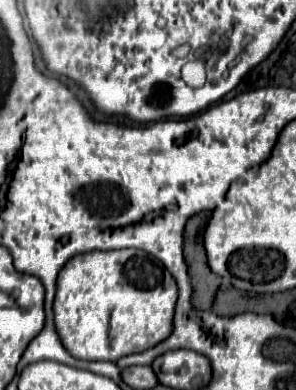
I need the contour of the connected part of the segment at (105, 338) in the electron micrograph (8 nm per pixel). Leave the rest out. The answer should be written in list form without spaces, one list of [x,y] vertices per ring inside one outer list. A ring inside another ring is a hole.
[[[141,249],[89,251],[75,255],[57,275],[57,293],[53,301],[55,329],[63,347],[77,359],[117,361],[123,355],[145,351],[171,333],[173,305],[177,301],[177,283],[171,273],[153,255]]]

